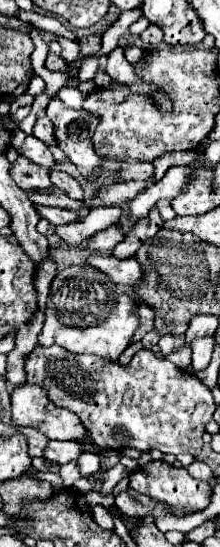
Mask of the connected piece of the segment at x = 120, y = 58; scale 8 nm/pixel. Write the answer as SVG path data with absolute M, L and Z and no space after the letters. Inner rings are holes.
M117 47L117 49L113 49L113 51L107 55L107 75L109 75L111 79L117 79L117 81L129 85L131 91L153 95L155 101L157 101L157 105L161 107L161 111L171 111L171 101L165 97L165 93L161 93L161 89L157 89L155 85L141 81L141 79L133 73L133 65L125 59L123 47Z

